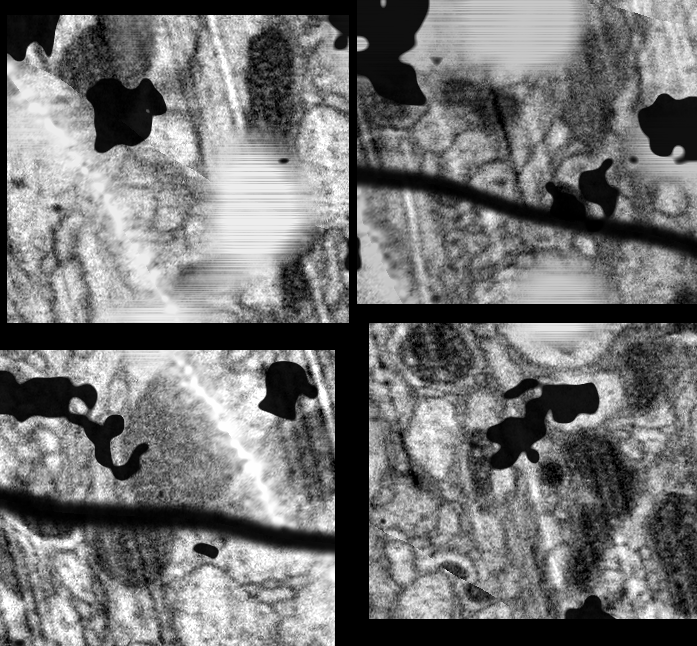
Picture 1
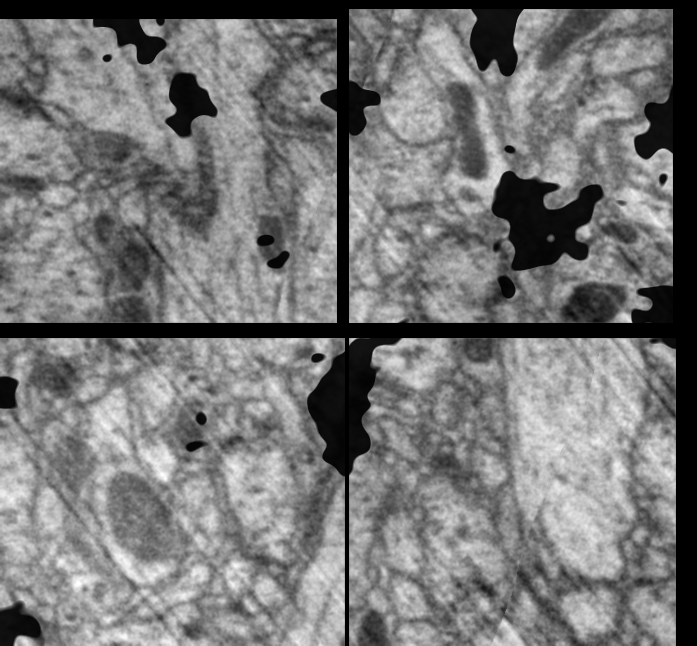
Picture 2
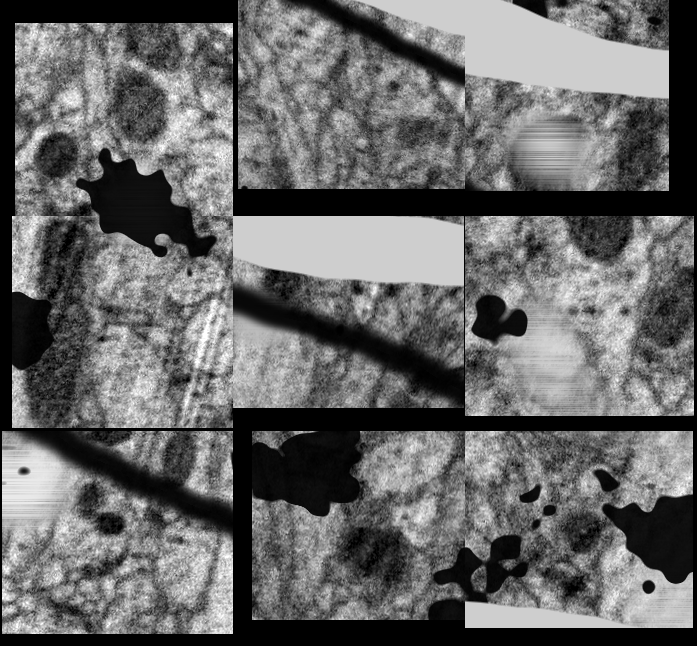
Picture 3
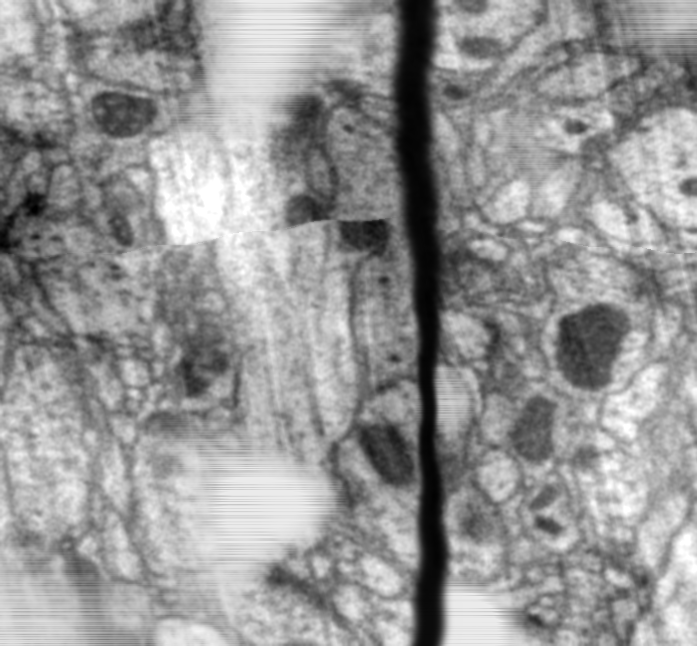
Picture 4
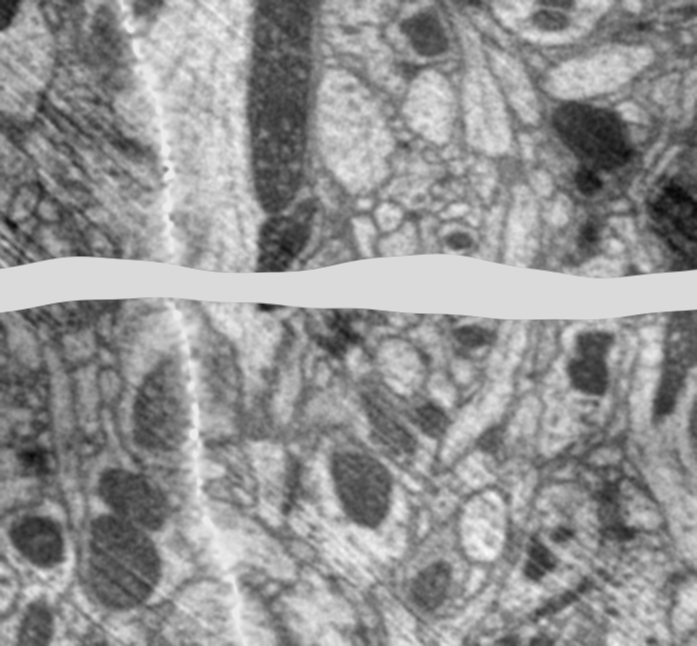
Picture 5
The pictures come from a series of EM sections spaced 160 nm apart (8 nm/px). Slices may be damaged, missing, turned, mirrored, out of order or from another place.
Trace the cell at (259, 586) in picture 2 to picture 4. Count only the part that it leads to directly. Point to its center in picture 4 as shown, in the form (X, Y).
(623, 610)

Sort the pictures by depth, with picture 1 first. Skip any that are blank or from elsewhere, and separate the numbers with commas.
1, 5, 3, 4, 2

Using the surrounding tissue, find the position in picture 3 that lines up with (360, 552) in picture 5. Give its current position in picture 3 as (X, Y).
(600, 289)

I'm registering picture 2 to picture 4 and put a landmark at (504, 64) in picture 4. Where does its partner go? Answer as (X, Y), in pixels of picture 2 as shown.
(544, 54)

